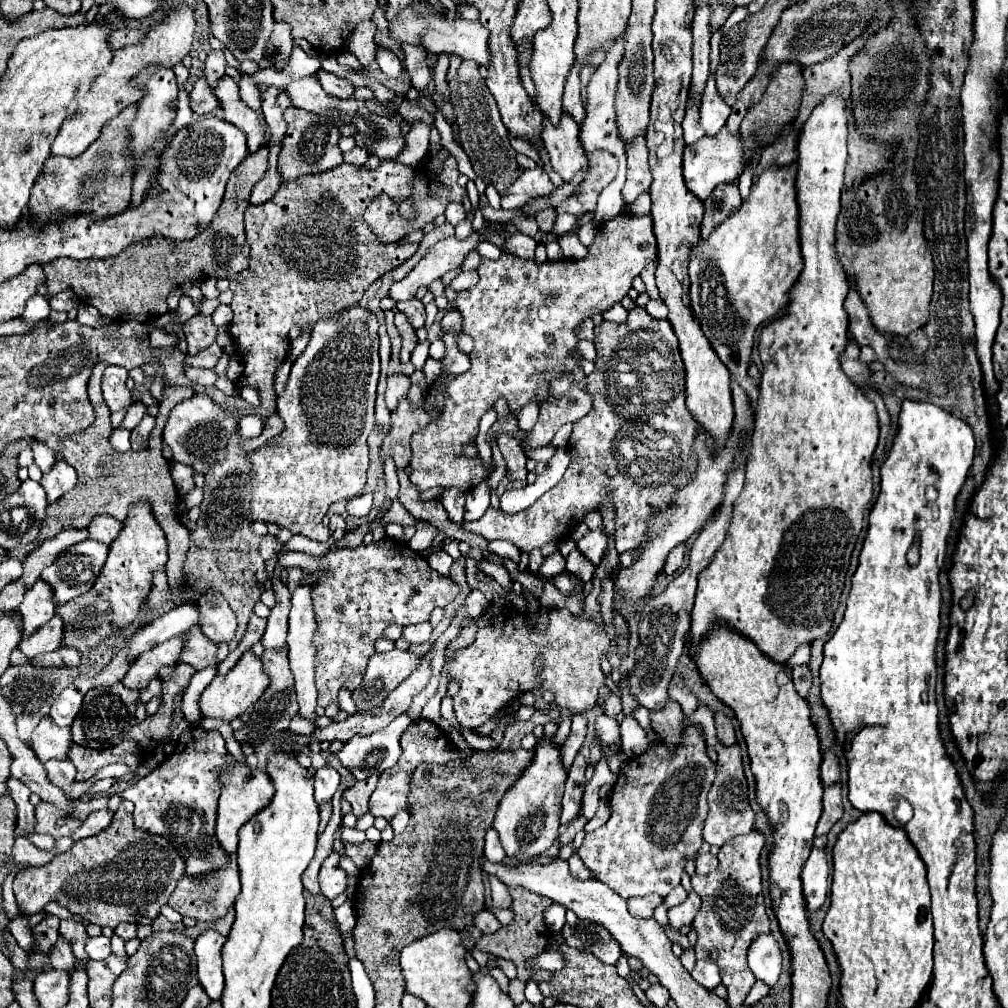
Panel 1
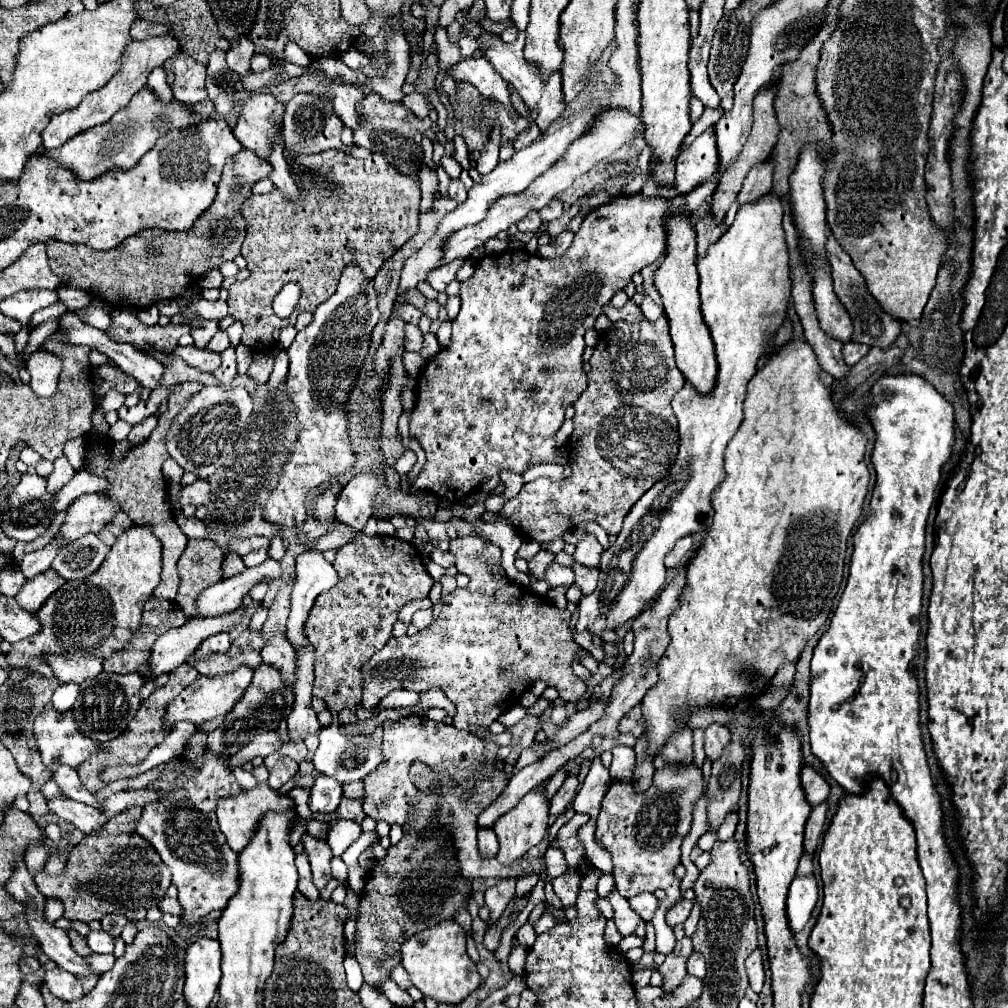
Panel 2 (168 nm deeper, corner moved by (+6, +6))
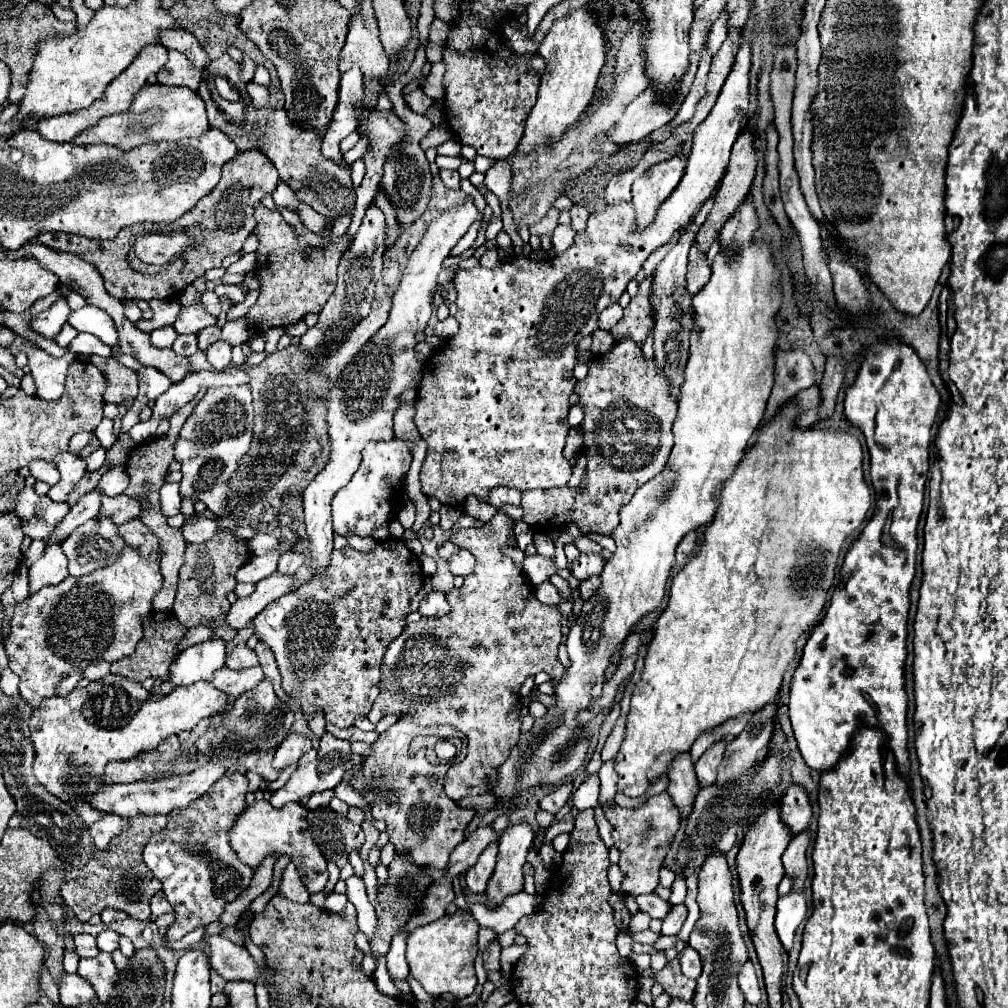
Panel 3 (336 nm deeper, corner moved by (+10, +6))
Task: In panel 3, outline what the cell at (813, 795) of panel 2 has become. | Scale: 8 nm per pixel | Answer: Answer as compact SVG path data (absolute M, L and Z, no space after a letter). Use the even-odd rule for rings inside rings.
M796 782L790 784L790 788L786 790L786 794L782 798L782 818L784 818L784 824L792 830L792 834L798 834L804 828L808 828L808 824L812 820L810 796Z

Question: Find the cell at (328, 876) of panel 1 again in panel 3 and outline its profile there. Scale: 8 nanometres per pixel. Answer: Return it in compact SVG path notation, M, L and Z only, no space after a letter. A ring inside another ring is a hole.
M256 800L254 804L248 804L240 816L236 816L236 820L228 832L232 850L250 868L258 868L258 864L272 852L288 854L290 860L296 864L308 892L320 892L320 890L324 890L326 880L328 880L326 858L308 832L306 814L308 814L306 806L302 806L298 802L288 802L282 808L272 808L270 802Z

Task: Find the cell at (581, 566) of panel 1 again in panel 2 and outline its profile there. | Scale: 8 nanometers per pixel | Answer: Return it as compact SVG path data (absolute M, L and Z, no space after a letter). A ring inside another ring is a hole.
M582 564L572 566L574 574L576 574L576 586L582 590L582 594L590 594L596 588L598 582L598 570L596 568L584 568Z

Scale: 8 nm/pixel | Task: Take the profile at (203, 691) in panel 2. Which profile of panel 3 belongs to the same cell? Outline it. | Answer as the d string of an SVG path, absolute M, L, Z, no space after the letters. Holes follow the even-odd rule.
M200 680L186 688L174 688L168 696L160 700L144 702L128 726L118 730L104 730L96 728L94 724L88 724L82 718L80 708L84 700L86 700L84 688L76 688L64 698L52 696L44 700L40 708L34 710L30 720L30 732L36 750L34 774L38 782L62 802L68 802L70 798L80 800L84 794L100 792L102 788L100 776L104 774L106 762L130 760L138 752L152 750L168 736L178 734L180 730L192 730L200 720L212 718L224 712L228 706L226 692L220 692L212 682Z

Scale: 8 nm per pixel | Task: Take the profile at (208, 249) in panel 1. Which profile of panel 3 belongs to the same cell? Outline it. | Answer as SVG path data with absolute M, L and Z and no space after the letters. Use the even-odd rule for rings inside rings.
M246 150L246 152L240 152L236 158L232 158L228 164L224 164L218 186L174 224L152 224L152 222L134 224L124 228L116 236L116 240L88 240L84 236L72 236L64 232L44 232L36 240L56 252L76 254L82 260L88 260L90 264L94 264L96 270L102 272L108 294L118 300L146 300L146 302L154 298L172 300L172 298L178 298L182 290L188 284L192 284L198 276L202 276L206 270L218 268L222 264L222 258L236 254L242 248L244 240L250 236L250 232L256 226L256 220L252 216L254 204L258 204L266 194L270 194L276 188L276 184L278 184L278 172L274 164L260 150ZM176 232L190 234L192 238L198 240L198 244L186 248L178 260L172 260L156 274L142 274L130 268L128 246L134 236L176 234Z

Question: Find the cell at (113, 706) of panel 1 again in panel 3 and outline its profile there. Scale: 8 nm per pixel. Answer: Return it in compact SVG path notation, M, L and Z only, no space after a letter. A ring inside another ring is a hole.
M108 674L86 686L88 700L84 702L82 716L98 728L124 728L148 698L142 684L124 680L122 676Z

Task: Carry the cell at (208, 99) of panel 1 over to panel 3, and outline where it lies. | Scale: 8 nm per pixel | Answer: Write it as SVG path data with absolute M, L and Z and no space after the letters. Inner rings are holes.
M168 50L168 62L158 72L158 82L164 86L186 86L190 90L198 90L202 80L202 70L196 68L184 54L176 50Z

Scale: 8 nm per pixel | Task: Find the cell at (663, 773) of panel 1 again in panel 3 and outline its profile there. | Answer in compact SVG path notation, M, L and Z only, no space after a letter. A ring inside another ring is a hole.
M668 792L648 798L638 808L620 808L616 802L602 806L608 822L612 824L614 846L620 850L620 870L624 874L622 892L628 896L650 894L658 886L658 872L670 850L670 842L680 826L680 810L672 804Z

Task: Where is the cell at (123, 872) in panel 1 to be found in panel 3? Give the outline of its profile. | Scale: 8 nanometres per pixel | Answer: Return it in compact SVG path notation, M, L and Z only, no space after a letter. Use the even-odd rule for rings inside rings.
M130 816L126 820L128 828L120 832L120 836L114 836L106 850L94 850L80 874L60 886L64 904L80 922L88 922L90 916L100 914L106 908L122 910L138 920L150 918L150 898L160 890L160 882L148 872L148 866L142 860L142 848L154 832L160 832L166 826L166 816Z

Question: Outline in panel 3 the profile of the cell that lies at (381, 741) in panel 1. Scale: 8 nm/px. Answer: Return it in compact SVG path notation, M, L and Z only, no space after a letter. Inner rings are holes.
M326 732L322 738L320 738L320 748L318 748L318 758L314 762L308 762L308 764L302 764L298 766L298 770L290 776L290 780L272 794L272 800L270 804L274 808L280 808L284 806L286 802L302 802L304 798L308 798L310 794L314 792L324 792L324 790L334 790L340 782L342 782L342 776L346 774L346 768L344 764L350 762L350 756L352 756L352 750L350 750L350 742L348 740L340 740L336 738L334 734Z

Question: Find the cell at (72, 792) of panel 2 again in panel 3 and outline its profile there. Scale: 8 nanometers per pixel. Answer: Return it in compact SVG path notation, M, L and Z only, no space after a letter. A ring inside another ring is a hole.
M206 762L200 768L196 768L190 774L182 774L182 776L170 776L170 778L152 778L152 780L140 780L140 782L132 782L132 784L112 784L112 786L104 786L104 790L100 790L96 796L84 796L84 800L100 810L100 812L108 812L108 814L118 814L118 816L134 816L134 814L168 814L174 808L184 808L188 806L192 800L200 798L202 794L206 794L210 790L210 786L222 778L226 774L226 768L222 764L214 764L214 762Z

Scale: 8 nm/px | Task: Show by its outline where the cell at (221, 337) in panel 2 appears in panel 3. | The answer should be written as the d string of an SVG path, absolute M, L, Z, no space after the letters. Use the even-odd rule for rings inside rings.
M240 318L236 322L226 322L226 326L222 328L220 340L228 340L228 344L238 346L238 344L248 342L250 336L252 336L252 330L250 330L248 322L244 318Z

